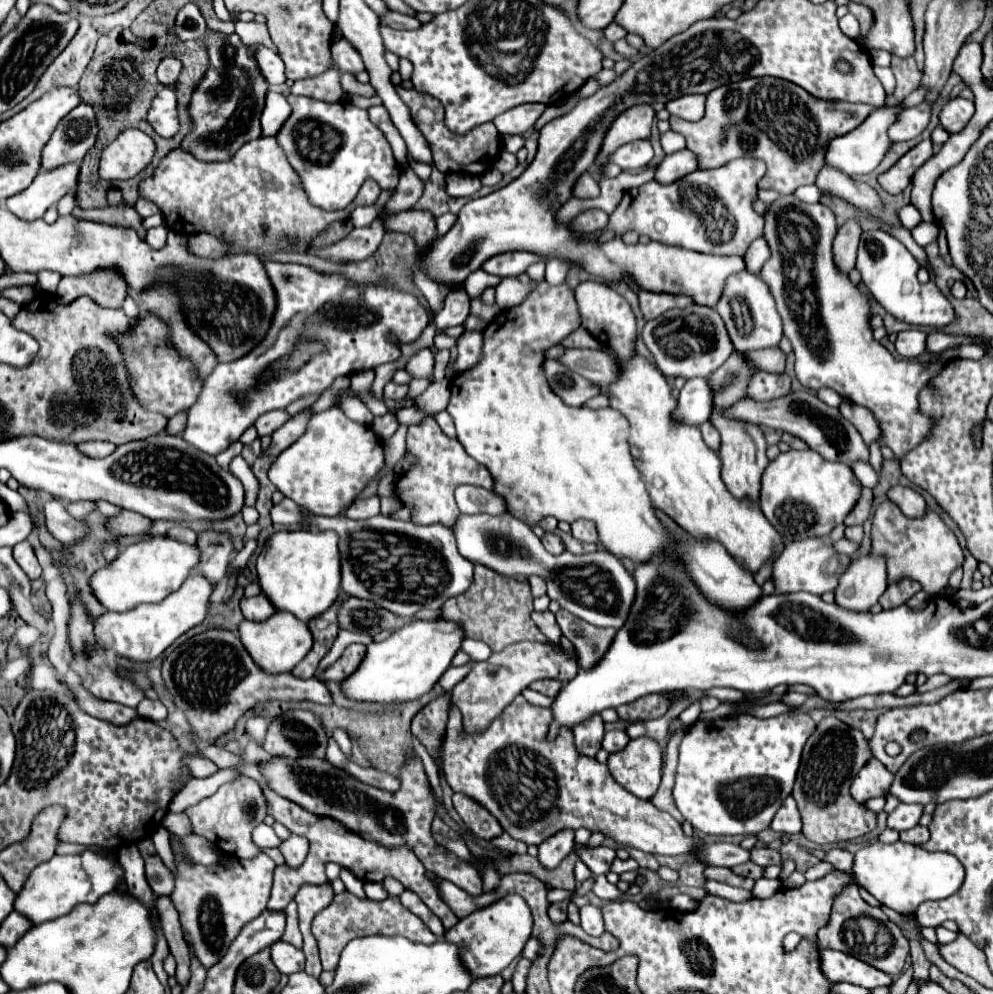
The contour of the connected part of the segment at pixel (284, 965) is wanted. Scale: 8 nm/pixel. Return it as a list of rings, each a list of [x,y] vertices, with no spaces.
[[[276,940],[270,946],[270,952],[272,952],[272,962],[282,974],[292,974],[304,968],[304,962],[306,962],[304,952],[284,940]]]

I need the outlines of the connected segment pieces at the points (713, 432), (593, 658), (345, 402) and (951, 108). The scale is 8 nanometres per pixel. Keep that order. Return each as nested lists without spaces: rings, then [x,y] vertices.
[[[704,422],[700,426],[700,432],[702,432],[702,438],[708,444],[708,448],[714,448],[714,452],[718,452],[720,450],[720,434],[718,434],[718,430],[710,422]]]
[[[560,610],[556,614],[556,620],[562,628],[562,634],[576,646],[582,668],[592,668],[604,656],[608,644],[616,634],[614,628],[592,626],[566,610]]]
[[[344,392],[342,396],[340,396],[340,400],[338,400],[338,404],[336,406],[340,406],[342,408],[342,412],[350,418],[350,420],[356,420],[356,422],[360,422],[360,424],[372,424],[372,412],[362,404],[362,400],[358,400],[358,398],[354,398],[354,396],[350,396],[348,392]]]
[[[952,98],[940,112],[940,124],[946,132],[956,134],[960,132],[972,118],[974,114],[974,102],[964,100],[964,98]]]

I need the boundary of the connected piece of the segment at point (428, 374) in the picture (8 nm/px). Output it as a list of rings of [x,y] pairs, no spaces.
[[[430,348],[420,350],[406,366],[406,372],[412,378],[428,378],[430,382],[434,382],[434,358]]]

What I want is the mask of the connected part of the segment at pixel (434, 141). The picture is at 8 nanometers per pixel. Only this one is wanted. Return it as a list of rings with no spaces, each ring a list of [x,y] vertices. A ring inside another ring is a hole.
[[[400,84],[394,86],[398,96],[404,100],[404,104],[410,108],[412,112],[412,120],[414,124],[420,128],[420,132],[424,134],[424,138],[428,140],[430,148],[432,148],[432,156],[434,156],[434,166],[440,170],[440,172],[468,172],[468,174],[484,174],[486,170],[490,170],[500,154],[500,148],[502,148],[502,142],[500,142],[500,132],[496,132],[496,126],[492,122],[488,124],[480,124],[480,128],[474,128],[470,130],[468,134],[464,136],[456,136],[456,132],[448,132],[446,124],[444,124],[444,106],[440,104],[440,100],[428,96],[428,94],[422,94],[418,90],[406,90],[402,88]],[[422,108],[430,108],[434,112],[434,120],[432,122],[422,122],[418,118],[418,112]]]

